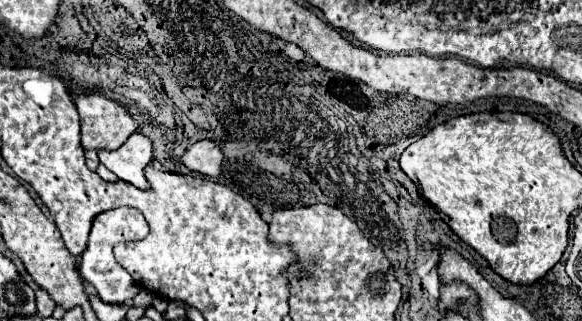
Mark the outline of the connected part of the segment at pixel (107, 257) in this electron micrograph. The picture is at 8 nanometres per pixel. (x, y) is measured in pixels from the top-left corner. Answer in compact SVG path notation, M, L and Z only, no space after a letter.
M114 208L114 210L106 210L100 212L94 222L92 222L92 230L90 230L90 238L88 238L88 246L86 252L82 252L82 260L80 260L80 276L94 286L96 294L104 300L104 302L130 302L138 292L140 286L132 280L132 276L116 262L114 258L114 246L118 242L126 242L126 240L142 240L148 234L148 224L146 218L142 216L142 212L138 212L136 208Z

